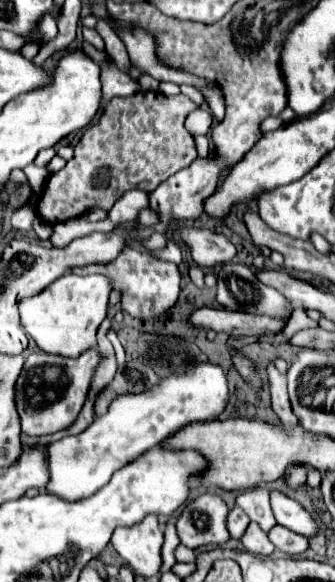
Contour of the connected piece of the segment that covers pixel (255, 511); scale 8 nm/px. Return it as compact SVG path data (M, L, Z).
M254 487L236 497L236 505L252 519L256 521L264 531L270 531L272 525L276 525L272 511L270 511L270 493L264 487Z

